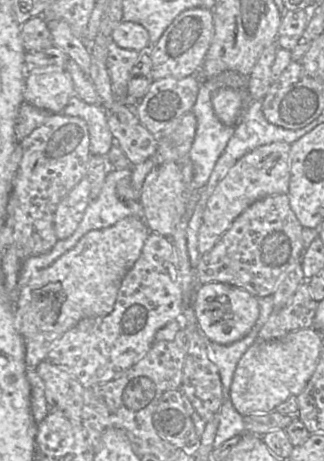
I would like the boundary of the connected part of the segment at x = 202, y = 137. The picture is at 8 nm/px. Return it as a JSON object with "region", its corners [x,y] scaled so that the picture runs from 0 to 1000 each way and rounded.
{"region":[[[694,154],[648,171],[617,171],[614,202],[593,245],[608,260],[605,289],[580,334],[580,347],[596,358],[596,388],[583,399],[583,412],[623,412],[667,358],[676,341],[694,325],[704,306],[716,297],[725,273],[691,271],[664,249],[654,230],[654,210],[660,200],[685,189],[710,189],[744,197],[762,197],[762,167],[731,156]]]}

